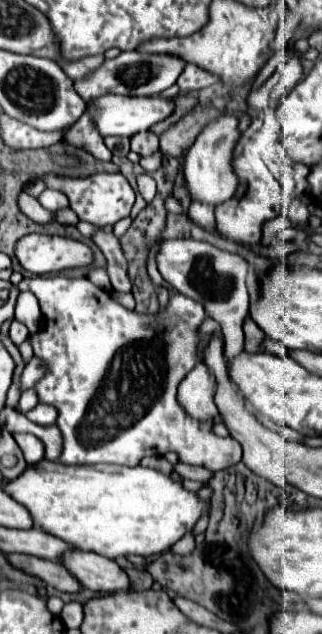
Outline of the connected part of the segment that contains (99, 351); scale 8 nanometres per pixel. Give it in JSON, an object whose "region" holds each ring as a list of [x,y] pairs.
{"region":[[[38,275],[38,277],[30,277],[30,279],[22,279],[17,285],[20,291],[32,291],[42,307],[42,315],[44,315],[44,327],[30,335],[30,343],[34,349],[34,355],[42,361],[44,365],[44,377],[34,385],[36,393],[38,393],[38,401],[44,405],[52,405],[58,409],[58,419],[56,425],[62,433],[64,439],[64,447],[62,447],[62,455],[60,455],[60,463],[64,465],[98,465],[98,463],[106,463],[106,465],[128,465],[134,467],[138,465],[144,457],[148,455],[164,455],[168,451],[176,451],[180,455],[182,463],[190,463],[190,465],[202,465],[210,471],[220,471],[224,467],[230,467],[234,463],[238,463],[242,459],[242,447],[236,439],[232,437],[218,437],[212,431],[212,419],[202,421],[202,419],[194,419],[190,417],[184,407],[178,403],[178,383],[194,369],[194,365],[200,359],[202,353],[202,339],[200,339],[200,325],[204,323],[204,319],[208,319],[208,313],[204,309],[202,303],[196,303],[194,299],[176,293],[170,295],[168,305],[164,309],[160,309],[156,315],[146,315],[146,313],[136,313],[130,309],[124,309],[120,303],[116,303],[112,299],[112,295],[108,291],[102,291],[100,287],[96,287],[94,283],[90,283],[86,277],[80,279],[70,279],[70,277],[60,277],[60,275]]]}

